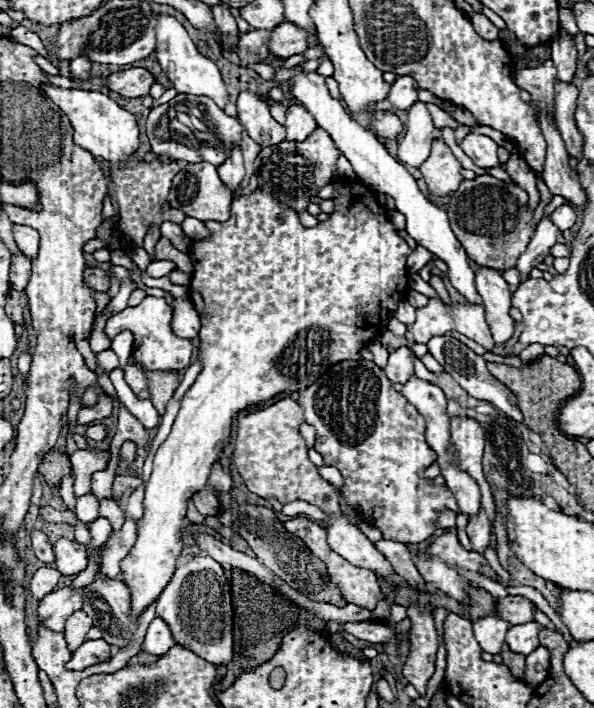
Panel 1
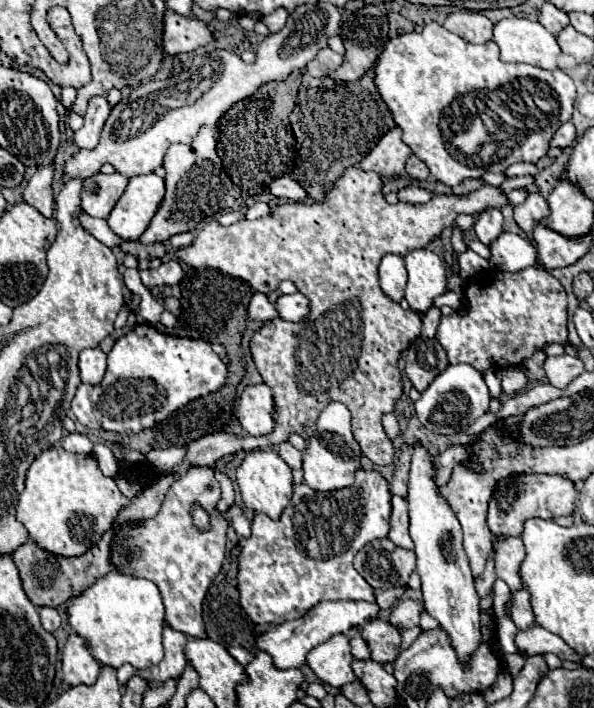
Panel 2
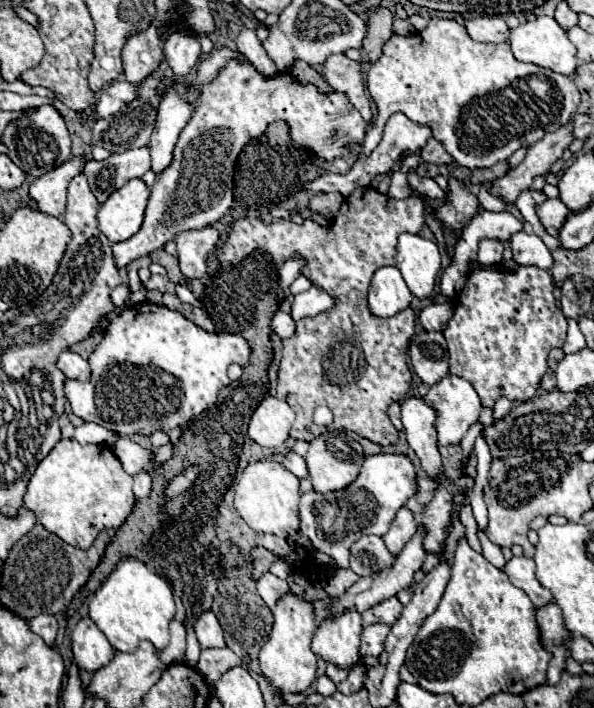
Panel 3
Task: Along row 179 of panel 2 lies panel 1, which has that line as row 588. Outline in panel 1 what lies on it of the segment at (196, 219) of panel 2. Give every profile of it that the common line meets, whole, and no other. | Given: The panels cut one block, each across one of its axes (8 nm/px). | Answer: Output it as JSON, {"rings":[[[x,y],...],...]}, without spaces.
{"rings":[[[194,556],[174,572],[156,602],[156,614],[170,624],[172,636],[180,646],[190,648],[214,666],[226,666],[236,656],[230,586],[222,566],[210,556]]]}

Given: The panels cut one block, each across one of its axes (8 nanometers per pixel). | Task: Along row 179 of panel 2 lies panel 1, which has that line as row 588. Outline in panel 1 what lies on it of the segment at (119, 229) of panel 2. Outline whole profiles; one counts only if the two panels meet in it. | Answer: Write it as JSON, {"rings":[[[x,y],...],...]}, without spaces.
{"rings":[[[334,178],[332,186],[336,188],[336,196],[332,198],[334,202],[334,212],[328,214],[328,220],[320,222],[314,228],[304,228],[296,216],[296,212],[280,202],[276,202],[270,194],[262,192],[260,188],[250,192],[250,194],[240,194],[232,200],[232,210],[230,210],[230,218],[226,222],[214,222],[214,220],[206,220],[204,226],[208,228],[210,236],[204,240],[196,240],[192,244],[192,282],[190,282],[190,300],[196,308],[196,314],[200,318],[202,330],[200,330],[200,364],[202,370],[196,378],[196,382],[186,390],[182,402],[180,402],[180,412],[174,420],[172,432],[168,434],[166,442],[158,448],[156,456],[154,456],[154,470],[148,478],[146,484],[146,496],[144,496],[144,516],[138,520],[138,538],[136,544],[132,546],[132,550],[128,552],[128,556],[120,562],[122,568],[122,580],[130,586],[132,592],[132,614],[140,616],[146,606],[150,602],[154,602],[158,598],[158,594],[162,592],[162,588],[168,584],[168,580],[172,578],[174,570],[176,570],[176,560],[180,558],[182,552],[182,530],[184,530],[184,516],[186,516],[186,502],[188,498],[192,498],[198,490],[206,488],[208,476],[210,476],[210,468],[212,464],[218,460],[218,454],[228,446],[228,438],[232,432],[232,424],[234,418],[238,416],[238,412],[252,408],[256,404],[264,404],[266,400],[278,396],[278,394],[296,394],[302,392],[304,388],[308,388],[310,384],[314,384],[330,366],[344,362],[344,360],[362,360],[362,350],[380,334],[380,330],[384,328],[382,324],[382,310],[388,310],[388,314],[394,314],[398,304],[402,302],[402,298],[406,298],[408,292],[408,272],[406,272],[406,258],[410,254],[410,248],[406,244],[406,240],[402,236],[398,236],[398,230],[394,228],[394,224],[390,224],[388,212],[376,202],[376,194],[366,188],[360,180],[348,180],[348,178]]]}

